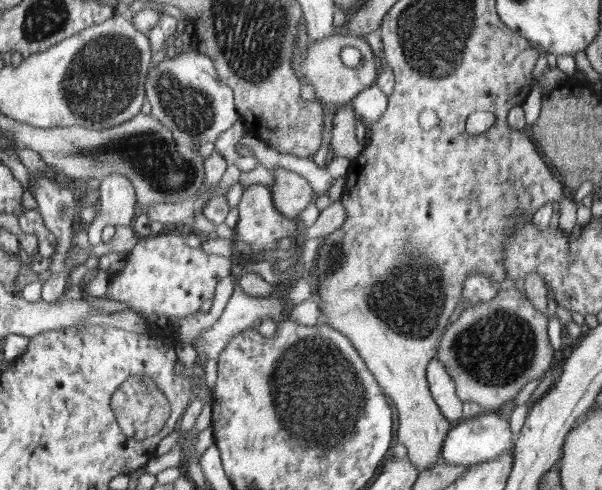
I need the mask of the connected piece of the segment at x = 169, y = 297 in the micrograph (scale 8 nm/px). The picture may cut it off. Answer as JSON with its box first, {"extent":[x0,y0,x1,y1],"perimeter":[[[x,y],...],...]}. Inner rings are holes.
{"extent":[105,232,231,324],"perimeter":[[[180,232],[141,237],[136,246],[126,255],[124,268],[111,275],[112,285],[105,299],[126,303],[136,313],[166,317],[174,324],[178,319],[192,315],[198,307],[215,295],[218,281],[231,274],[231,259],[208,254],[201,247],[184,245]]]}

